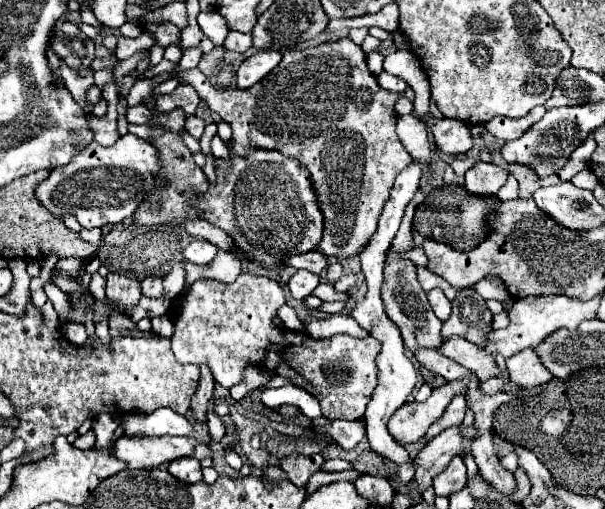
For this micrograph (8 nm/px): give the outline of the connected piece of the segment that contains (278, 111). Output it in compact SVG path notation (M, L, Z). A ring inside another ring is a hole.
M341 38L315 48L291 50L283 54L281 64L277 64L265 80L257 82L249 90L239 90L235 86L213 88L209 78L205 78L197 68L183 70L177 76L181 82L193 84L197 94L205 98L209 110L219 114L223 122L231 126L233 156L247 156L253 148L265 148L299 160L313 180L313 190L317 192L321 214L325 216L325 232L319 248L327 256L351 258L367 246L369 238L377 230L377 220L389 200L393 182L397 174L411 164L411 156L395 132L397 112L393 106L399 94L393 94L377 84L377 78L367 68L367 58L361 46L357 46L351 38Z

